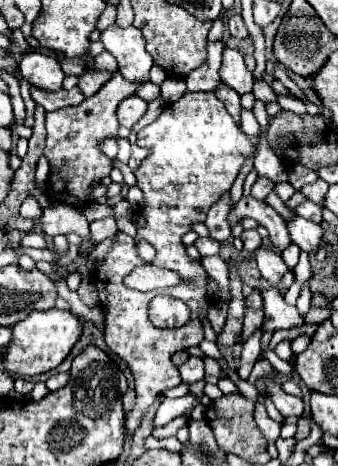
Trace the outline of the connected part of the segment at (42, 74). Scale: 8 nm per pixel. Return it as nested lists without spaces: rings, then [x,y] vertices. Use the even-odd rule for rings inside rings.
[[[26,53],[20,61],[20,71],[22,77],[38,89],[44,91],[58,91],[62,89],[62,81],[64,81],[64,73],[58,65],[58,61],[54,57],[48,57],[44,53]]]

